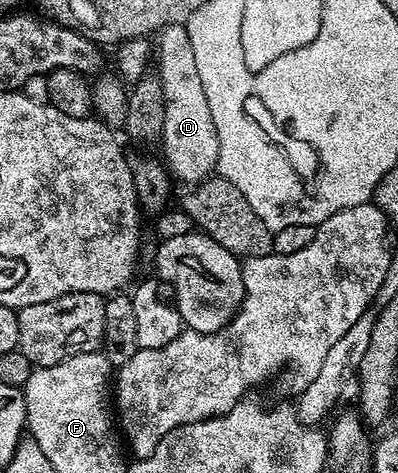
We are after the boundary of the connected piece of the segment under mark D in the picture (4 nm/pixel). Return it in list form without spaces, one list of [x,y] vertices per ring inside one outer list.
[[[183,23],[165,26],[157,34],[156,74],[164,92],[164,125],[160,136],[163,162],[169,174],[187,186],[197,186],[209,178],[217,168],[219,159],[219,138],[209,112],[204,83],[196,67],[196,57],[191,37]]]

